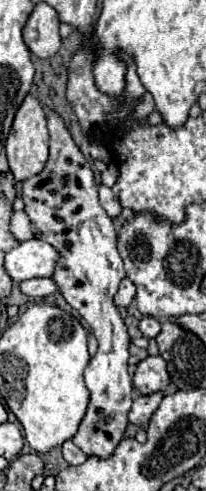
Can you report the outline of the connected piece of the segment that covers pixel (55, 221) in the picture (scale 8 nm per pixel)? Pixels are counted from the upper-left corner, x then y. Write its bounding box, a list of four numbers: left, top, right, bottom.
[23,110,133,458]

